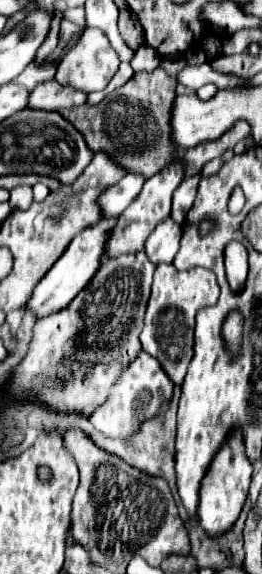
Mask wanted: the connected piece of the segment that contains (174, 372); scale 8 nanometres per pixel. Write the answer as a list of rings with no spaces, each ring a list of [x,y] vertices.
[[[157,265],[139,341],[147,353],[155,353],[155,357],[159,359],[163,369],[167,369],[169,377],[175,379],[175,383],[183,381],[193,357],[195,315],[201,307],[215,305],[217,297],[219,285],[209,269],[196,267],[189,271],[177,271],[173,265]]]

